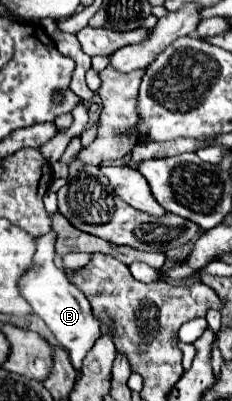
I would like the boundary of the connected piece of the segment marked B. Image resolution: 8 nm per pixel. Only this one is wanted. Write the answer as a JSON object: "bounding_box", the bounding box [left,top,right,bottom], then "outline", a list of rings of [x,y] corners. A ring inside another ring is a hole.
{"bounding_box":[19,232,99,372],"outline":[[[49,232],[49,236],[37,238],[37,242],[35,242],[37,244],[37,252],[33,256],[33,264],[19,278],[19,292],[31,304],[33,312],[45,320],[45,324],[55,334],[57,342],[63,348],[69,350],[71,364],[73,364],[75,370],[80,372],[81,362],[83,362],[85,354],[91,350],[91,346],[99,338],[99,322],[93,316],[91,306],[89,306],[85,294],[75,284],[71,284],[67,280],[63,270],[59,270],[53,264],[53,258],[55,258],[53,242],[55,242],[55,234],[53,232]]]}

